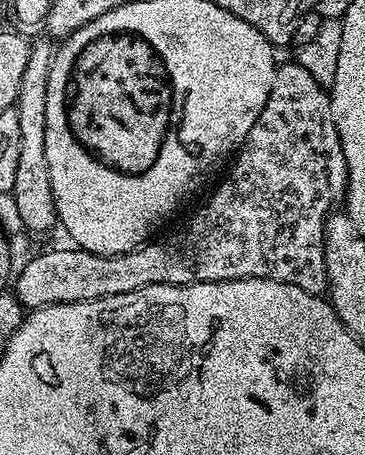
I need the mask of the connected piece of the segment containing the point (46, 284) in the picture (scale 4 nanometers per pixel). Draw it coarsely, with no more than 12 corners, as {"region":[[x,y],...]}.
{"region":[[282,63],[233,173],[169,240],[41,252],[17,300],[329,287],[349,185],[330,93]]}

